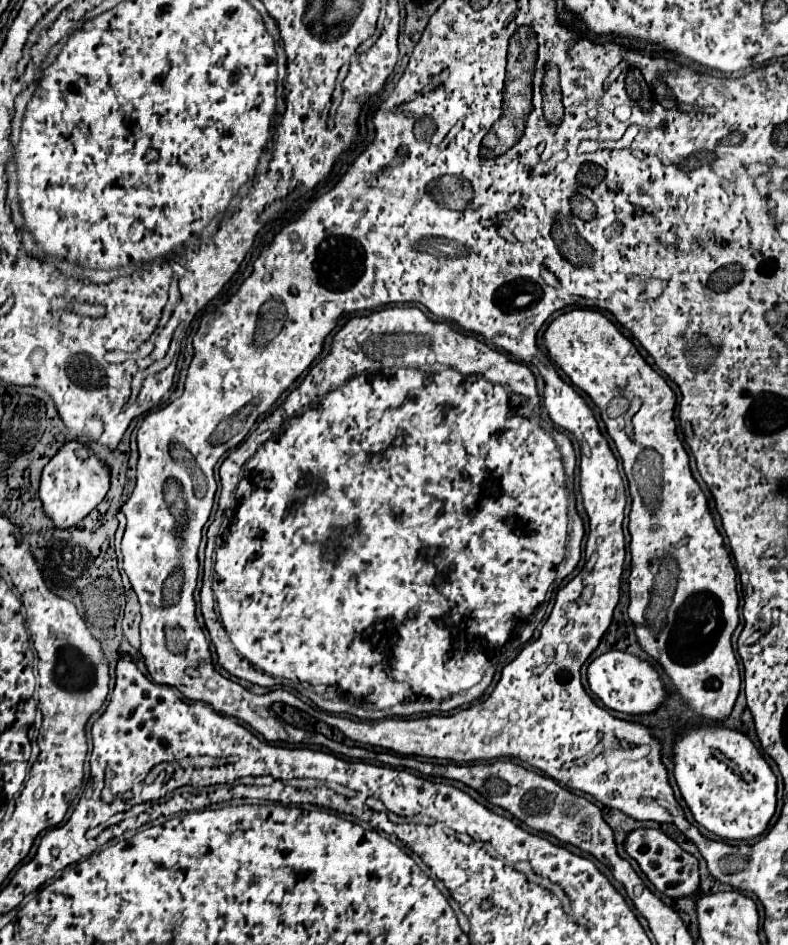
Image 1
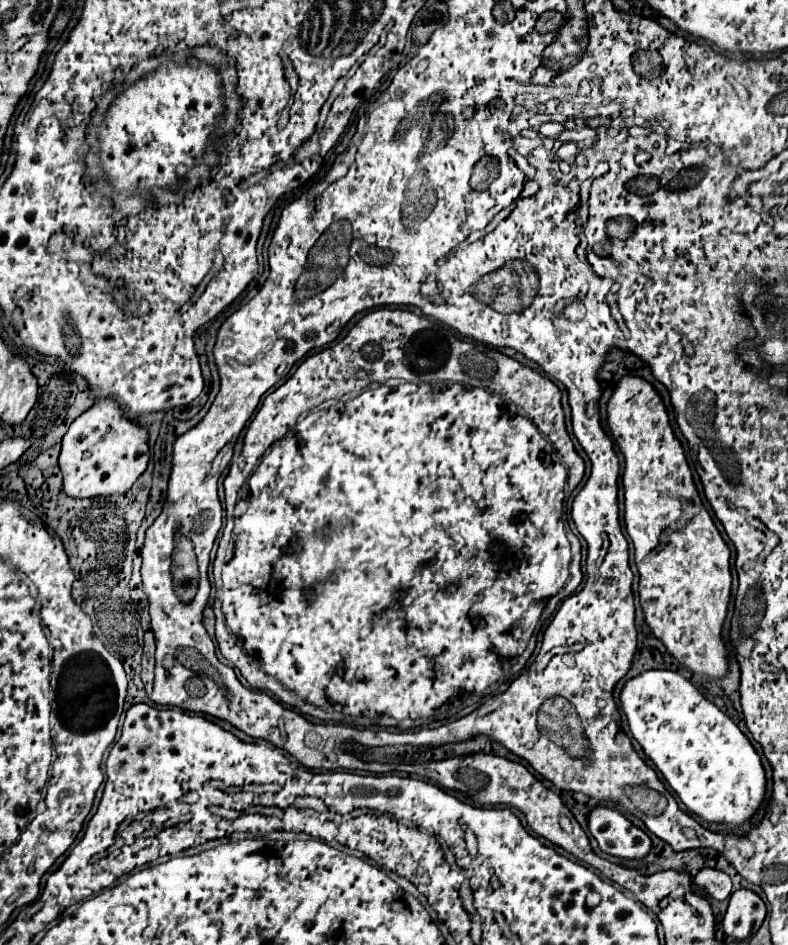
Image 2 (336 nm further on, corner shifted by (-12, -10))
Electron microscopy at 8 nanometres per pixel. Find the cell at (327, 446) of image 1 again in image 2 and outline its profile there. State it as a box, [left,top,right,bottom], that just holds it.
[213,309,585,723]

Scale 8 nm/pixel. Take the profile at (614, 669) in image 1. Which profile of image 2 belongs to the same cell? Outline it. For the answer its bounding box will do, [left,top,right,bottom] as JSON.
[619,669,767,827]

